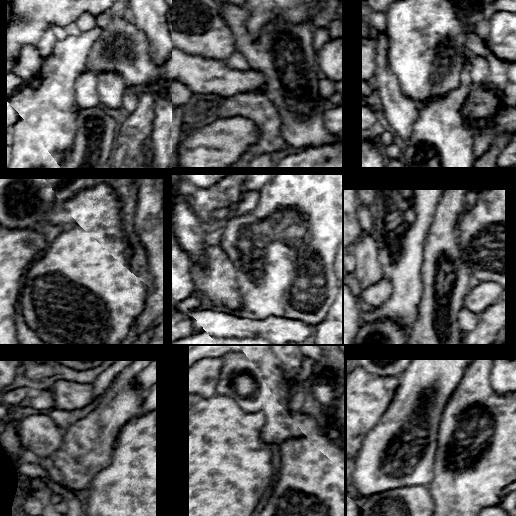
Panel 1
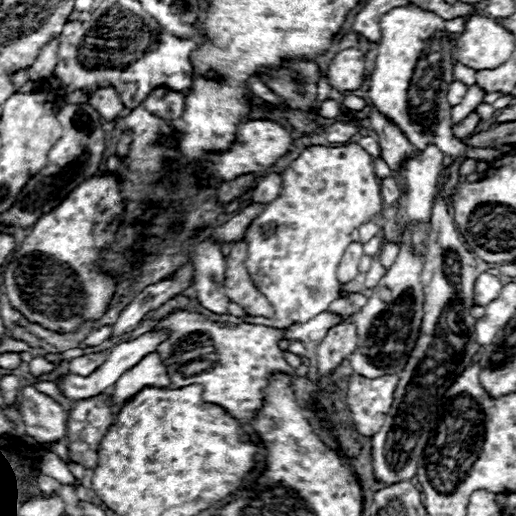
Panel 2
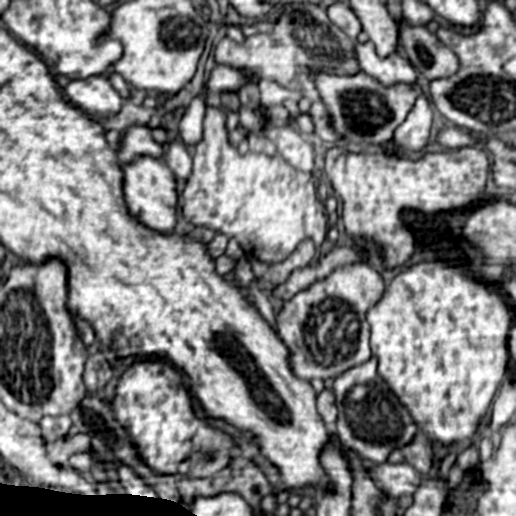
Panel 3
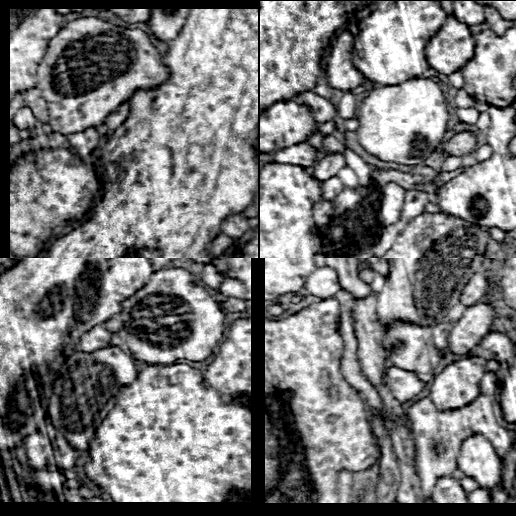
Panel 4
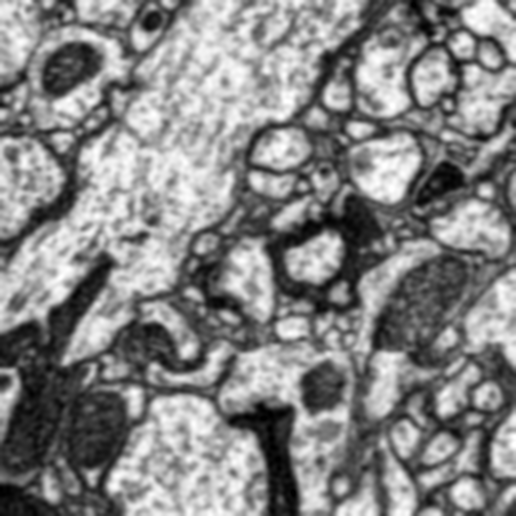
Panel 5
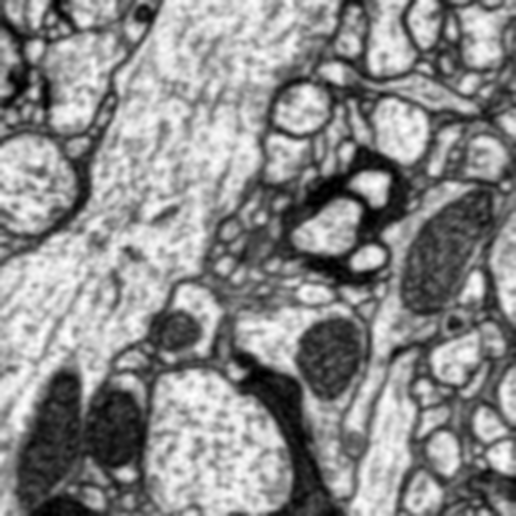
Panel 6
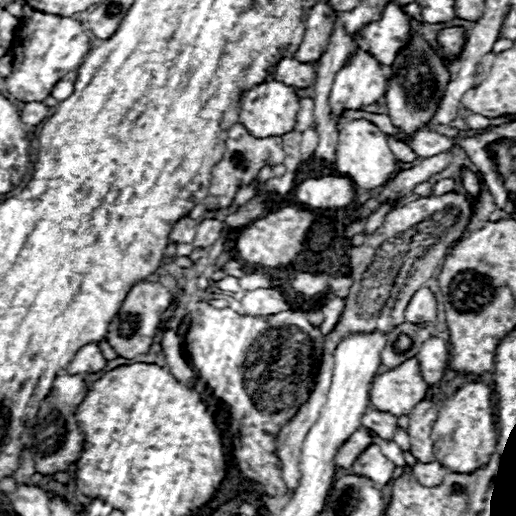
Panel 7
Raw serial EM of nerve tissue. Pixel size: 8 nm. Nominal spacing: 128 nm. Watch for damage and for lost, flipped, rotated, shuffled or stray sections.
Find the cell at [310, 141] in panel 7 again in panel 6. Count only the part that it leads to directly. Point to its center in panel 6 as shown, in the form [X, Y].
[347, 153]

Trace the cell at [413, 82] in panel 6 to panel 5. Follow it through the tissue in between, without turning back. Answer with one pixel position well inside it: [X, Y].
[357, 130]

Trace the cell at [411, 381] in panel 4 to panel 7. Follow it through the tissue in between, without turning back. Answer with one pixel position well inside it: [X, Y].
[383, 423]

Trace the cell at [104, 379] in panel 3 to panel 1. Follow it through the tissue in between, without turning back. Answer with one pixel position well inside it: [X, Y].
[111, 89]

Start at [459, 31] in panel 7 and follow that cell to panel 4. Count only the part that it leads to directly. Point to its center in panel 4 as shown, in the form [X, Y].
[493, 77]

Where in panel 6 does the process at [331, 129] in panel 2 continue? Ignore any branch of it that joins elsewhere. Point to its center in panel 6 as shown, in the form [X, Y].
[287, 158]

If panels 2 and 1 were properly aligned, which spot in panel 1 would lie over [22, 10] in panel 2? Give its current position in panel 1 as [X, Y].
[17, 19]

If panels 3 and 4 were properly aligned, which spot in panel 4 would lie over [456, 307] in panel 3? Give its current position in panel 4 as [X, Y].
[186, 454]

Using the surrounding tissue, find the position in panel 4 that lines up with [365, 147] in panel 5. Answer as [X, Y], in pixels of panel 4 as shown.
[379, 118]

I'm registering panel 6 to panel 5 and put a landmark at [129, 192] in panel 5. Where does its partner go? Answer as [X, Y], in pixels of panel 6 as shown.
[149, 181]

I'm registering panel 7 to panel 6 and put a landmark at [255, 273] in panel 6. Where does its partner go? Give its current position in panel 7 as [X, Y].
[210, 269]

